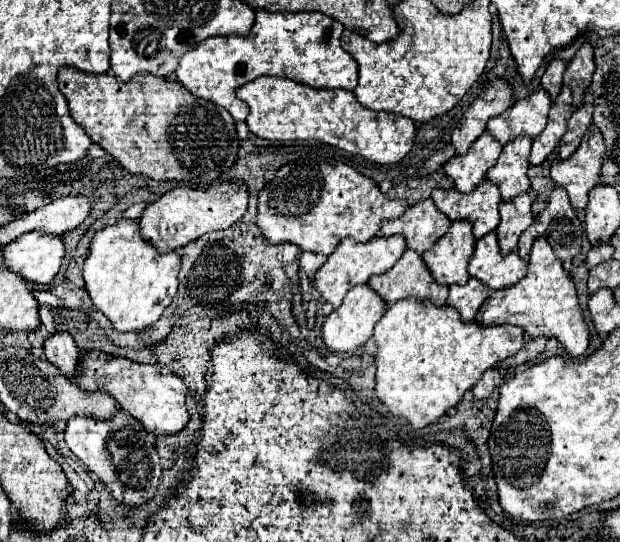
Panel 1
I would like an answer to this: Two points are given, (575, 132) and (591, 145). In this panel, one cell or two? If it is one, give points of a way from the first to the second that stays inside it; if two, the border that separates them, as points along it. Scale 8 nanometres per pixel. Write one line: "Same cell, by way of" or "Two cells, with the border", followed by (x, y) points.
Two cells, with the border (558, 157), (563, 160), (569, 159), (580, 146), (584, 135), (592, 129)

